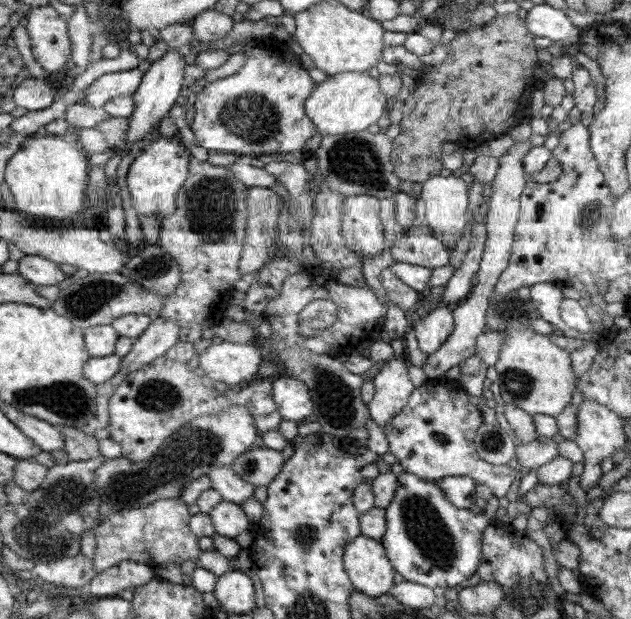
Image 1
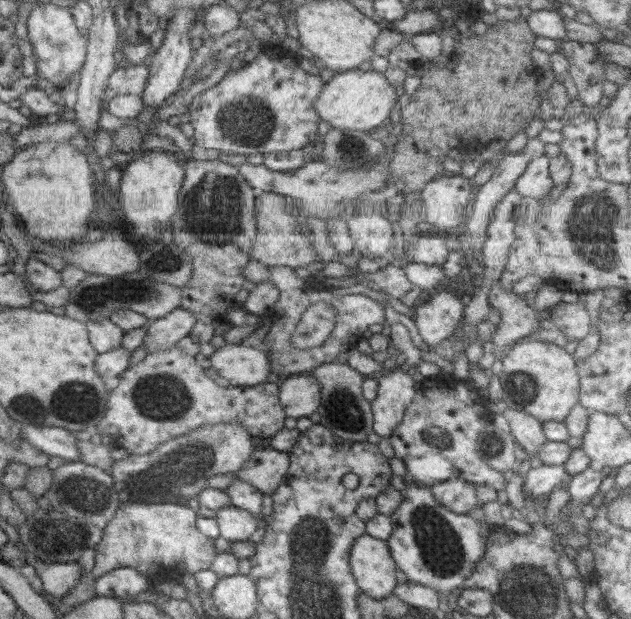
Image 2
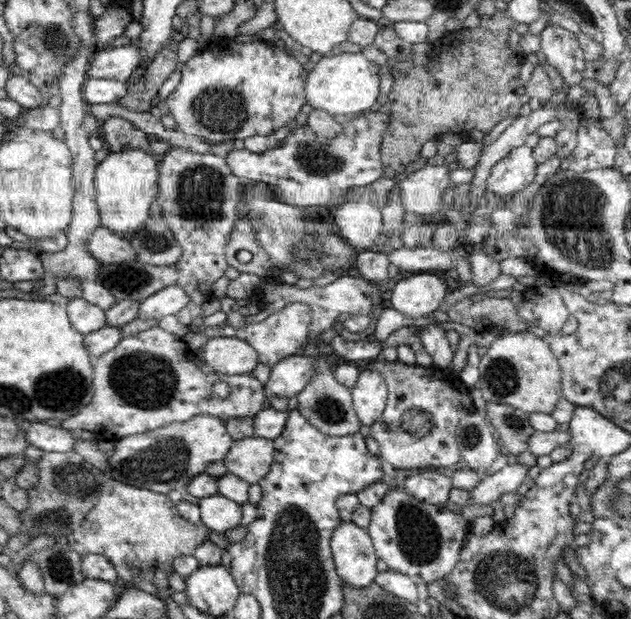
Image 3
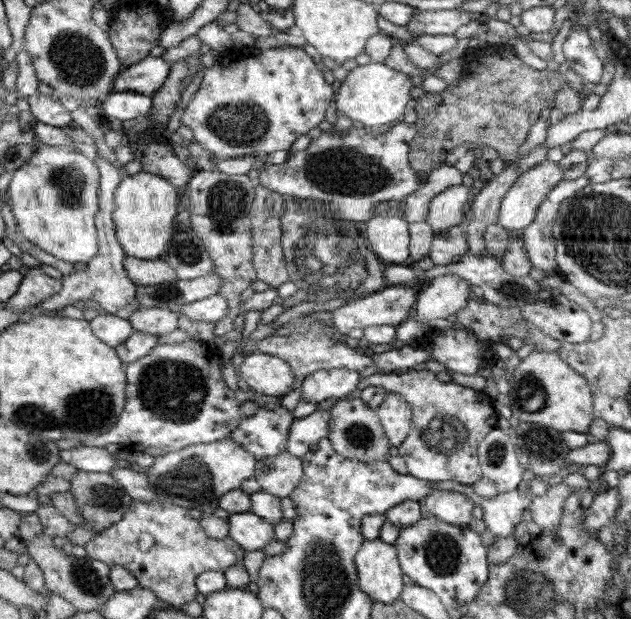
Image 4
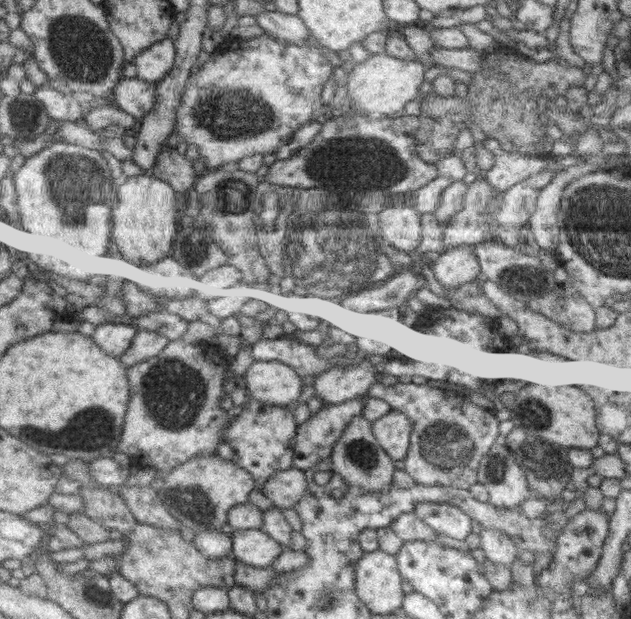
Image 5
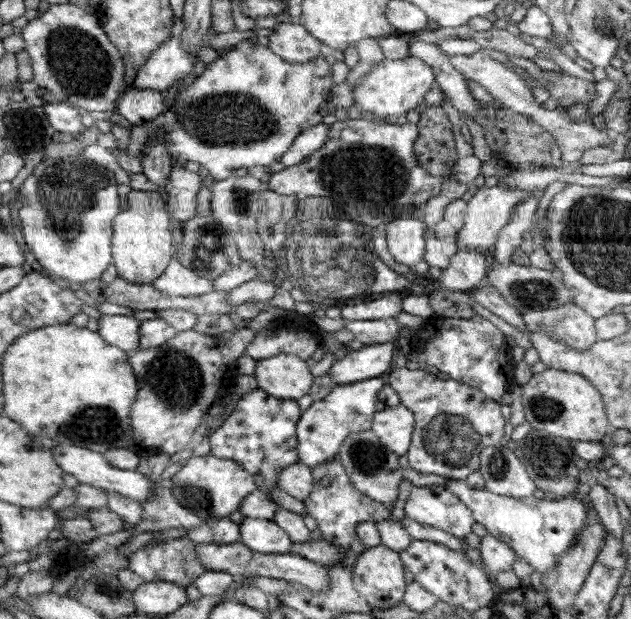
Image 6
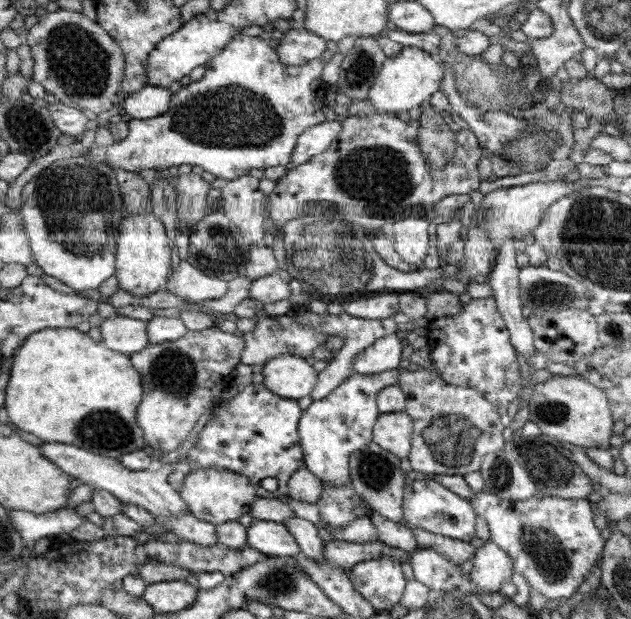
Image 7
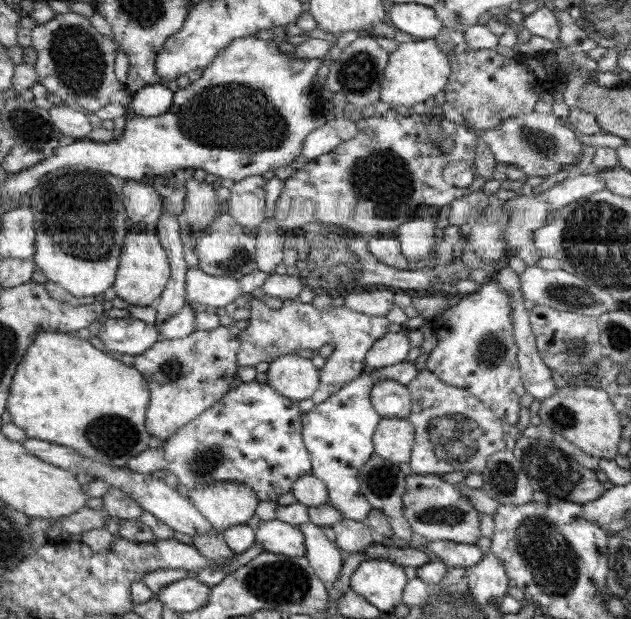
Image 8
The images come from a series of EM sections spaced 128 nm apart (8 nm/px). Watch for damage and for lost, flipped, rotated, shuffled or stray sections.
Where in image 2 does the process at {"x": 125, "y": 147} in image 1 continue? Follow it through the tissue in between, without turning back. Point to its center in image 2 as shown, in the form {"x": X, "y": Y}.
{"x": 170, "y": 61}

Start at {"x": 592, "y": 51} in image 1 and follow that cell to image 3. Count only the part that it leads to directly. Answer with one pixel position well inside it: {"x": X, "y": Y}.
{"x": 595, "y": 150}

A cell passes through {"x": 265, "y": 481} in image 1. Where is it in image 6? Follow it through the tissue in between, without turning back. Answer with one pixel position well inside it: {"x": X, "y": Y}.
{"x": 296, "y": 480}

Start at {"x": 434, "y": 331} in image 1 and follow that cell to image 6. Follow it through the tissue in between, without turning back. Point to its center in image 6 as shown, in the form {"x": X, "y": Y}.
{"x": 466, "y": 268}

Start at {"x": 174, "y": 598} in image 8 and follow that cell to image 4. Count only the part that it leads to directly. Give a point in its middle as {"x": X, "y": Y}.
{"x": 125, "y": 610}

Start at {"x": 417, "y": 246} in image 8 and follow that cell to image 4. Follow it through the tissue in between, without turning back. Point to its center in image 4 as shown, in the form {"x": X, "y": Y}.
{"x": 388, "y": 237}

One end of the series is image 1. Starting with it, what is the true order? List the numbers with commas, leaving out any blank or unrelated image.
1, 2, 3, 4, 5, 6, 7, 8

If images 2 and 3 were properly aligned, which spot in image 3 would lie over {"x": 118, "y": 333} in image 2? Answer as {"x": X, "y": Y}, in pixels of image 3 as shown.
{"x": 96, "y": 318}

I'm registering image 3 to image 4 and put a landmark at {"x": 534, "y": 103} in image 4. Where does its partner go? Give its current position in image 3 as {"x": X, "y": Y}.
{"x": 513, "y": 90}

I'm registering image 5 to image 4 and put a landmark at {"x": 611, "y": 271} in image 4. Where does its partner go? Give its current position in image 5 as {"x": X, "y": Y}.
{"x": 613, "y": 260}

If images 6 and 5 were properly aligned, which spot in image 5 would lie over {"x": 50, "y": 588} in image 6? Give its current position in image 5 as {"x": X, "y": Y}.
{"x": 48, "y": 598}

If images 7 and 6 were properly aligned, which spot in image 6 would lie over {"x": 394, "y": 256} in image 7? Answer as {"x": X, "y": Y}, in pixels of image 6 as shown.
{"x": 394, "y": 256}

